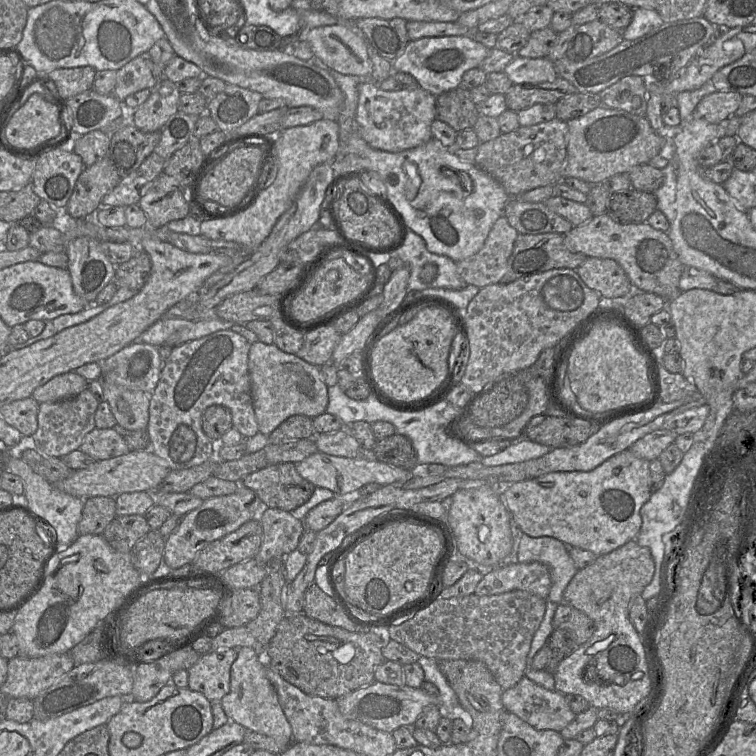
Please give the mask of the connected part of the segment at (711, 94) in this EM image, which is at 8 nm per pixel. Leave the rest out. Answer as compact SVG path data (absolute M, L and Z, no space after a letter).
M708 88L708 93L697 104L694 118L701 118L711 124L719 125L732 117L740 106L742 95L737 92L721 92Z

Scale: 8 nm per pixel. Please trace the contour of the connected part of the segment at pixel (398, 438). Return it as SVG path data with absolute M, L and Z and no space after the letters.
M395 433L382 440L376 440L375 458L381 462L406 470L419 470L417 452L411 439Z

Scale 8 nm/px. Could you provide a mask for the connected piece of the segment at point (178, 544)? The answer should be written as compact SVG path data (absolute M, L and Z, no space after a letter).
M244 486L231 495L211 497L187 513L179 527L165 539L163 562L171 569L192 565L197 554L211 542L237 530L247 521L257 518L262 506L256 493Z

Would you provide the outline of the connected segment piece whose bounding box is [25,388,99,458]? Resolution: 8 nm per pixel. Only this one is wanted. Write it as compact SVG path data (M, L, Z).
M86 388L77 396L52 403L40 403L37 415L37 430L30 437L25 437L39 453L62 458L77 450L90 431L95 429L94 415L99 402Z

